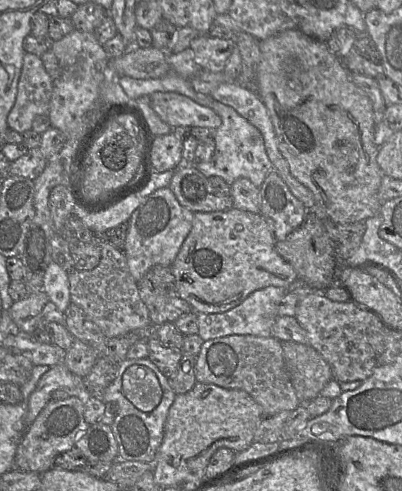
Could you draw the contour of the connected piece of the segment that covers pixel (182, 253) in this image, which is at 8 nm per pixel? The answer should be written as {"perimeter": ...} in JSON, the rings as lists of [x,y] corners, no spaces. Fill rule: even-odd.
{"perimeter":[[[231,208],[225,211],[216,211],[216,212],[195,212],[193,218],[193,226],[188,234],[187,238],[183,242],[174,262],[171,265],[172,273],[175,277],[176,290],[179,296],[188,302],[193,311],[196,313],[204,314],[214,314],[214,313],[224,313],[228,310],[231,310],[241,304],[251,293],[269,287],[287,287],[295,280],[298,279],[297,273],[294,268],[286,262],[276,251],[276,239],[274,234],[261,214],[255,214],[246,210],[240,210],[237,208]]]}

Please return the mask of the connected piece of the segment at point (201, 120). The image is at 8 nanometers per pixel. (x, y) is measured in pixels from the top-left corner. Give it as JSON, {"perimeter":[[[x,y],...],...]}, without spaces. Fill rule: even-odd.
{"perimeter":[[[155,92],[149,96],[149,104],[160,119],[171,128],[203,127],[216,130],[221,118],[210,108],[175,92]]]}

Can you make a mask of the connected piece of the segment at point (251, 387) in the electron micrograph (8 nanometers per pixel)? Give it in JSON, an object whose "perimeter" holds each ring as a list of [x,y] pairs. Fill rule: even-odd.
{"perimeter":[[[229,335],[204,341],[195,360],[194,371],[196,382],[246,391],[262,407],[264,416],[281,411],[292,412],[299,405],[299,399],[286,369],[281,341],[274,337]]]}

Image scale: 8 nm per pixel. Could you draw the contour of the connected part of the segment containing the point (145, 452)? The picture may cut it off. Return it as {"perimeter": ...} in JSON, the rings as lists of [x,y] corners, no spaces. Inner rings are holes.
{"perimeter":[[[148,357],[125,359],[118,364],[115,379],[101,392],[100,395],[93,396],[100,397],[100,399],[105,403],[111,403],[110,412],[112,413],[117,407],[117,414],[110,427],[118,445],[118,458],[122,460],[146,462],[153,465],[155,455],[163,440],[164,426],[169,408],[176,397],[175,392],[170,386],[169,379],[161,373],[161,371],[150,361]],[[132,365],[143,365],[147,367],[156,375],[159,382],[162,398],[159,405],[151,412],[142,412],[136,409],[122,393],[122,375],[125,370]]]}

